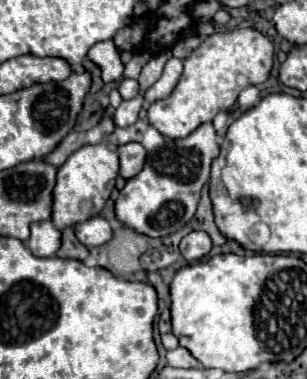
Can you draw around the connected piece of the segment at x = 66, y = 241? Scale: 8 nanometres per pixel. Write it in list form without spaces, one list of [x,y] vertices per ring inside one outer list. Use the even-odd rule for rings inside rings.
[[[65,227],[63,231],[63,237],[61,237],[61,247],[59,251],[55,253],[57,257],[69,257],[69,259],[79,259],[79,261],[85,261],[85,257],[89,255],[87,247],[81,245],[77,239],[75,239],[75,233],[71,227]]]

